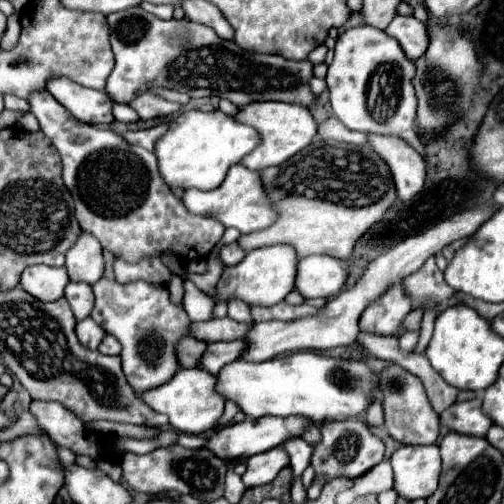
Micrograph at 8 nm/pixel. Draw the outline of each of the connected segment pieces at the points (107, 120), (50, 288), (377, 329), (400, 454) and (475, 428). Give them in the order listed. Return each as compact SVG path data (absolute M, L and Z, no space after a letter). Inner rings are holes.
M49 78L47 92L63 104L79 122L87 124L111 124L111 100L101 90L91 90L71 82L69 78Z
M29 266L27 270L23 270L19 286L41 302L55 302L63 296L67 282L69 278L65 268Z
M395 284L387 290L387 294L383 294L383 298L377 298L371 306L367 306L359 318L359 330L377 336L395 336L409 312L411 302L403 298L401 284Z
M401 446L391 456L395 472L393 490L409 500L429 498L439 484L441 456L433 446Z
M473 398L467 402L455 402L441 414L441 424L459 434L485 436L491 428L493 420L481 408L481 398Z

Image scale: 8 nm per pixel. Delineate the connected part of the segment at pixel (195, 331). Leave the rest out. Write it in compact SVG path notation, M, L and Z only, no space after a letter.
M227 316L227 318L215 318L215 320L209 320L209 322L191 324L191 336L203 338L207 342L237 340L237 338L243 338L251 328L253 328L253 324L235 322Z

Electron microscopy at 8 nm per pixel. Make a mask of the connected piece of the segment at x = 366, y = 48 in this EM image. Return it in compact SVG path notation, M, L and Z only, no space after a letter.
M359 26L343 32L335 44L335 58L327 70L325 82L335 116L349 128L365 134L397 136L405 140L423 158L427 156L415 132L415 90L411 78L413 62L403 54L401 46L383 30Z

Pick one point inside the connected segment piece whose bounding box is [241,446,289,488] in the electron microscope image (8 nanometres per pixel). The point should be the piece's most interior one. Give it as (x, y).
(262, 468)

